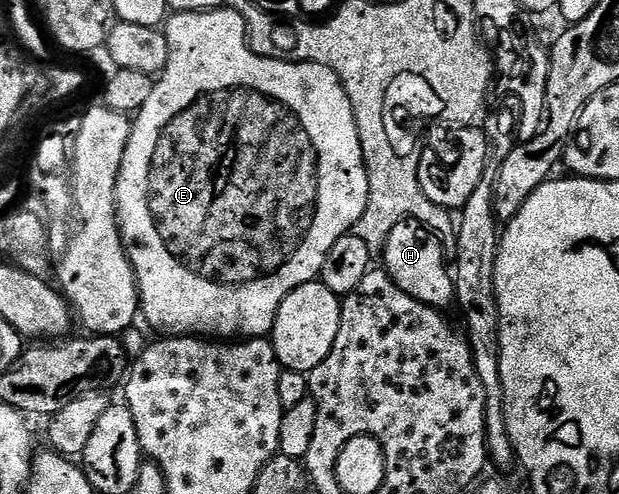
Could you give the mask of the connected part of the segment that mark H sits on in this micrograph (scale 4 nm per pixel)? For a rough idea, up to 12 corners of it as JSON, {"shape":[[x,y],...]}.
{"shape":[[419,220],[395,224],[383,269],[407,296],[442,312],[454,275]]}

